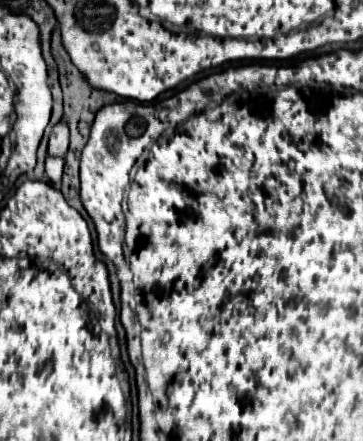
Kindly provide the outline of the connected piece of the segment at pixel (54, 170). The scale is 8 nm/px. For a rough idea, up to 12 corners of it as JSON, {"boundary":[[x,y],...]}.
{"boundary":[[46,157],[46,177],[54,183],[62,179],[62,157]]}

